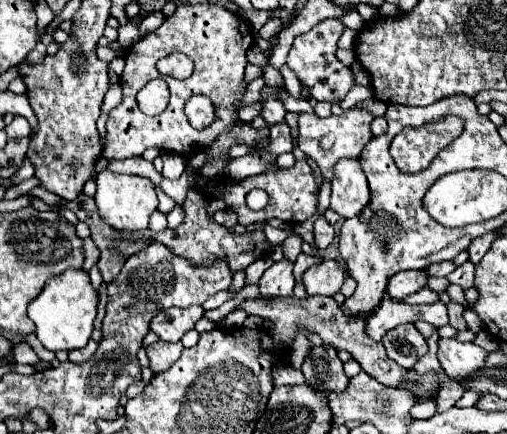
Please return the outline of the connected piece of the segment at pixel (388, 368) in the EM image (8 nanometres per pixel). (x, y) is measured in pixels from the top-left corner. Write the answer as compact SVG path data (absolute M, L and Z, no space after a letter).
M307 296L305 300L295 300L295 298L253 298L253 300L245 300L241 306L241 310L245 310L247 314L255 314L261 318L271 318L275 322L273 328L273 338L281 340L281 344L285 344L287 348L293 342L293 336L297 332L297 326L307 326L313 332L317 332L321 336L321 340L329 346L333 346L335 350L347 350L359 364L361 368L371 374L375 380L379 380L385 386L399 386L405 382L407 370L401 368L397 362L389 360L385 348L381 342L375 342L371 338L367 338L365 334L365 320L363 318L351 318L345 316L341 312L341 306L329 298L329 296Z

